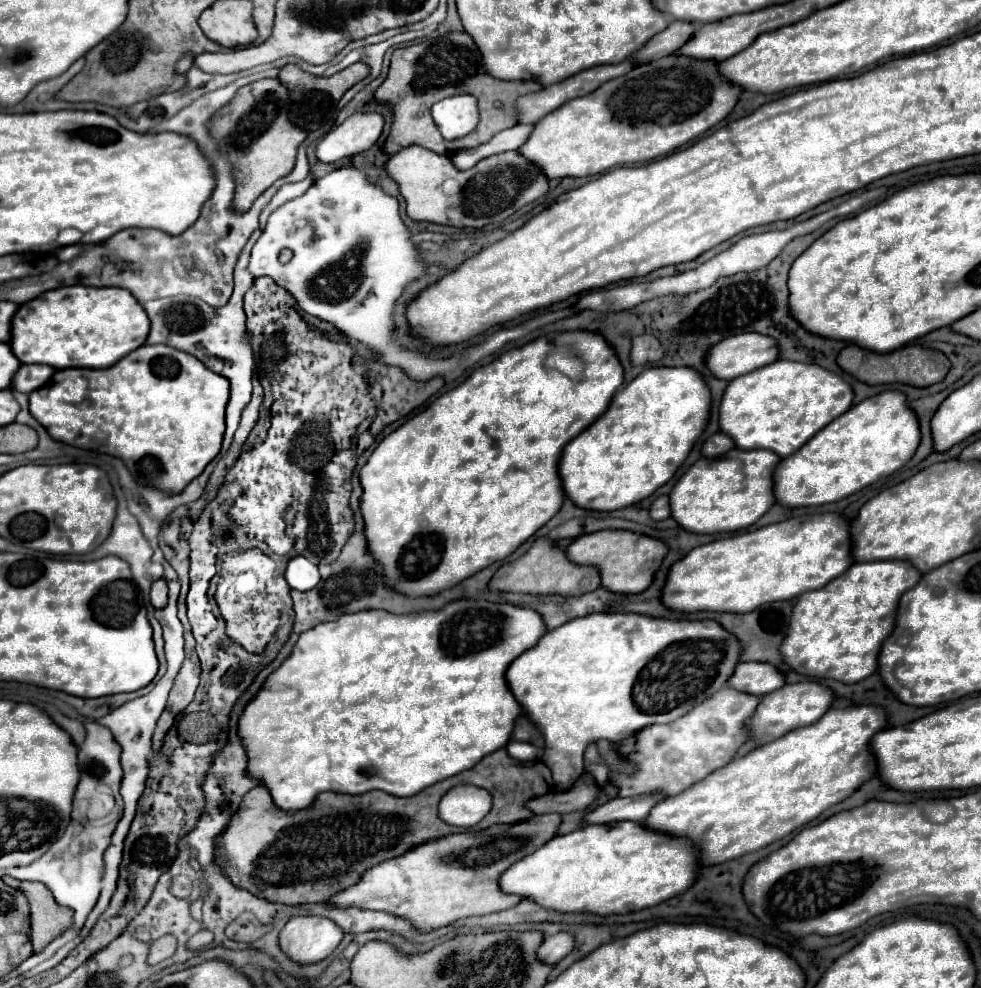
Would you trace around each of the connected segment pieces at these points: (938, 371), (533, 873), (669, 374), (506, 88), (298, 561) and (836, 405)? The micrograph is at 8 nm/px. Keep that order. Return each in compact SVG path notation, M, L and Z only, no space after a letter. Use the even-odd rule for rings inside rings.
M909 344L891 354L875 354L875 352L861 350L859 346L845 346L837 356L837 364L841 370L849 372L853 378L857 378L859 382L865 382L869 386L907 384L907 386L915 386L915 388L927 388L931 384L941 382L951 368L945 354L941 354L937 350L921 348L919 344Z
M611 822L555 836L533 854L511 864L499 876L499 888L529 898L545 910L611 916L651 908L685 892L695 882L697 872L695 848L687 840L647 832L635 822Z
M649 368L633 382L619 388L609 408L587 430L575 436L559 458L559 476L565 496L579 508L615 512L649 498L669 482L703 434L711 408L711 394L693 368Z
M451 32L433 40L425 40L421 44L413 44L407 48L397 48L391 58L389 76L385 82L377 88L375 100L381 104L389 104L393 110L393 124L391 134L385 140L385 152L389 156L397 154L399 150L407 146L423 146L427 150L433 150L437 154L451 156L457 150L463 148L475 148L485 142L489 142L497 132L511 128L517 124L515 114L509 116L509 110L513 110L513 104L519 96L539 90L541 84L527 80L527 82L503 82L485 72L481 66L481 54L471 40L467 32ZM455 94L471 94L479 102L479 126L459 140L445 140L433 118L431 118L431 106L443 98L455 96ZM493 102L503 102L503 108L495 108Z
M295 556L289 560L285 570L285 580L295 590L311 590L319 582L319 570L313 562L303 556Z
M775 360L775 364L771 362L763 368L757 368L755 372L743 374L729 382L719 406L719 430L727 434L735 442L735 448L739 450L765 448L775 452L779 458L787 458L789 454L799 450L807 440L811 440L821 428L825 428L829 422L839 418L843 412L847 412L851 402L853 402L853 390L837 374L831 374L815 364Z

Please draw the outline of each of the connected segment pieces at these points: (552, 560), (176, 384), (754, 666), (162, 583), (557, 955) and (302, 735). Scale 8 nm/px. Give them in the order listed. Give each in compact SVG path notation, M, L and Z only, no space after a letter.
M537 538L527 554L523 554L513 564L501 566L489 588L501 592L523 592L523 594L561 594L561 596L583 596L599 588L599 572L591 566L571 564L561 548L555 548L549 538Z
M145 344L105 370L57 370L43 388L29 394L29 408L33 418L51 434L53 440L121 458L137 484L159 488L167 494L183 492L185 486L197 478L219 454L225 434L227 402L229 382L223 376L211 372L193 356L165 344Z
M743 662L735 666L735 672L727 680L727 686L751 696L765 696L785 684L781 672L775 666L763 662Z
M159 578L151 586L151 604L155 608L165 608L167 606L167 580Z
M559 932L555 936L547 936L537 950L537 958L545 964L557 964L573 950L573 936L567 932Z
M459 600L451 602L439 612L421 612L407 616L389 616L389 612L357 612L355 616L341 616L335 622L319 624L311 632L303 632L293 646L293 652L283 660L283 664L273 670L259 692L245 704L237 734L247 752L247 776L263 784L279 810L303 810L313 804L321 792L343 792L343 794L363 794L369 790L383 790L393 796L413 796L423 788L451 778L467 768L473 768L483 756L505 748L513 732L515 720L521 716L521 706L515 702L511 690L505 682L507 666L527 648L545 634L543 620L537 612L517 608L511 604L493 604L485 600Z

